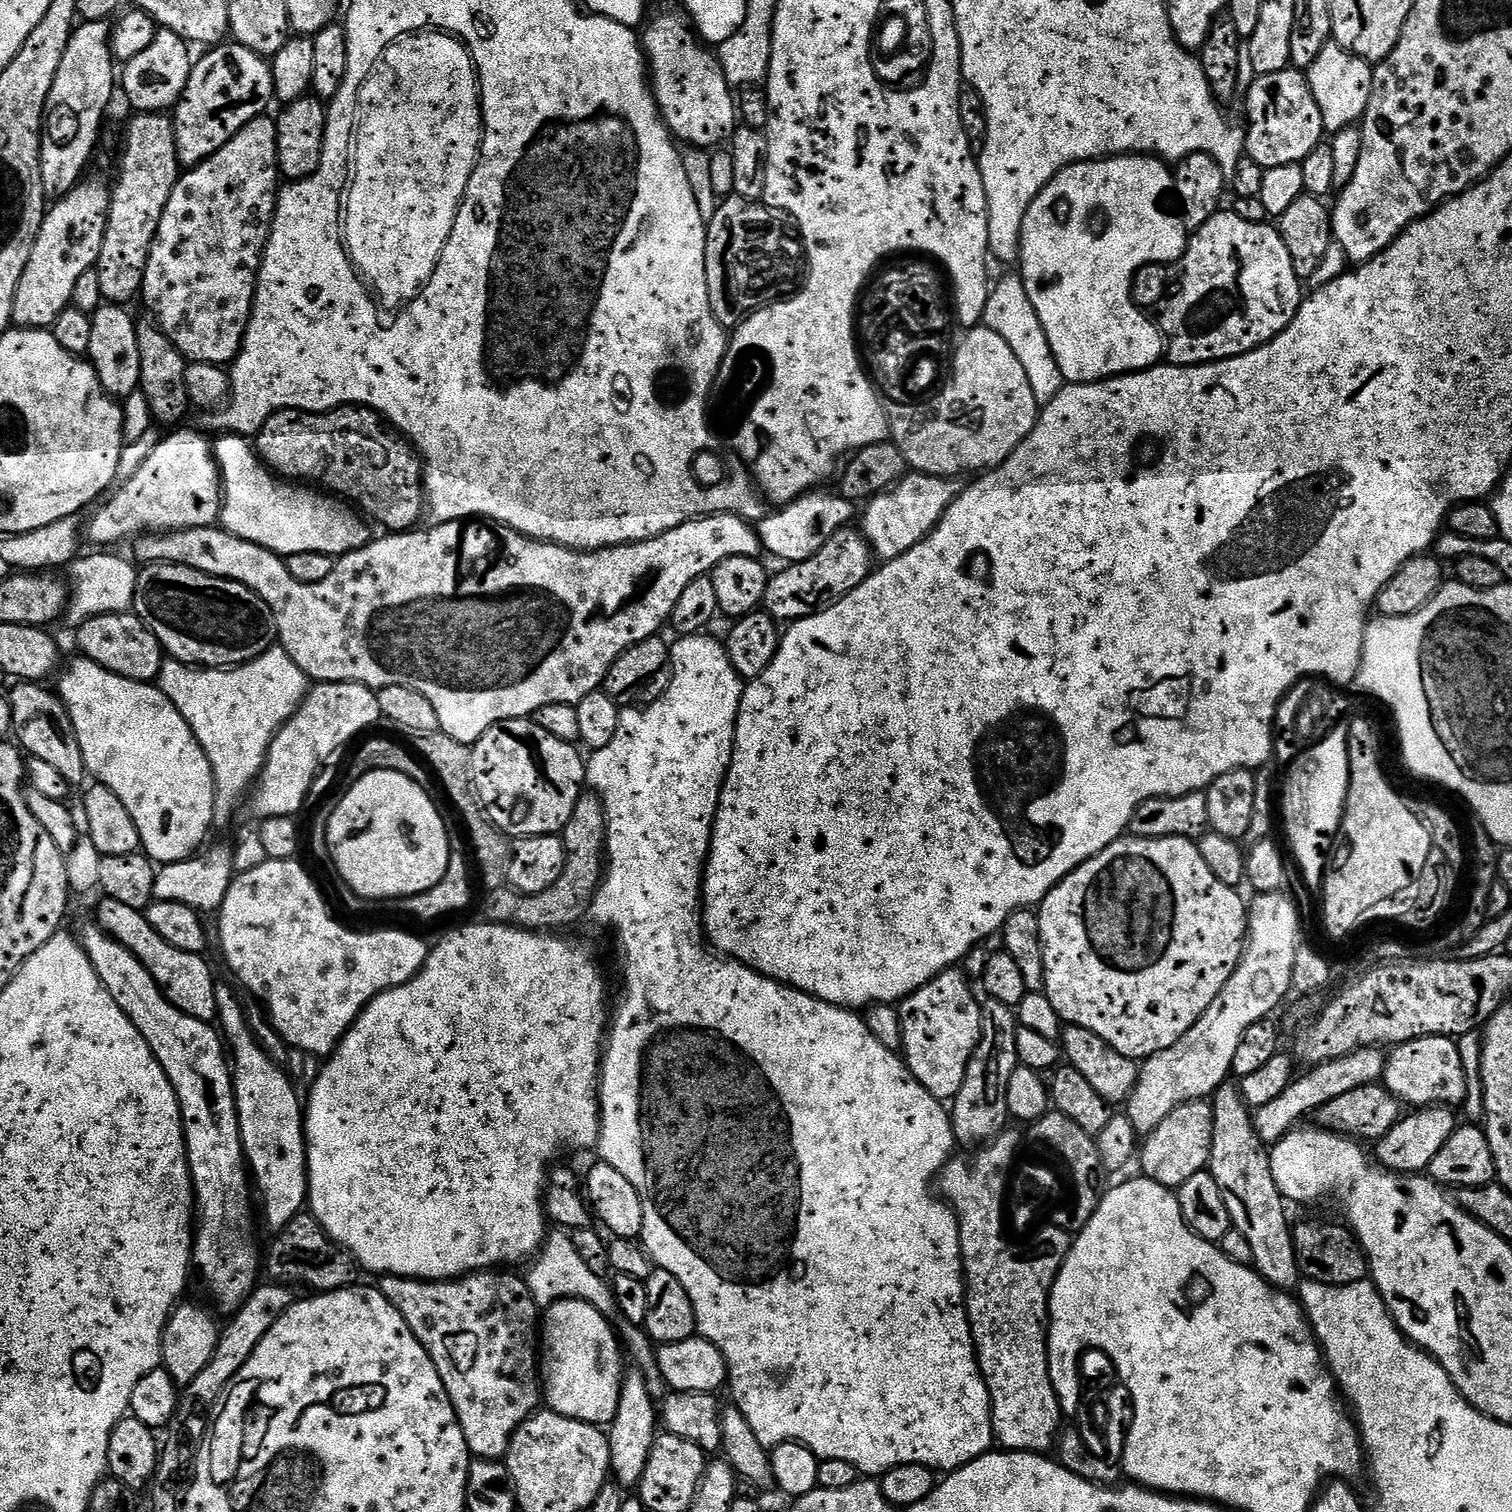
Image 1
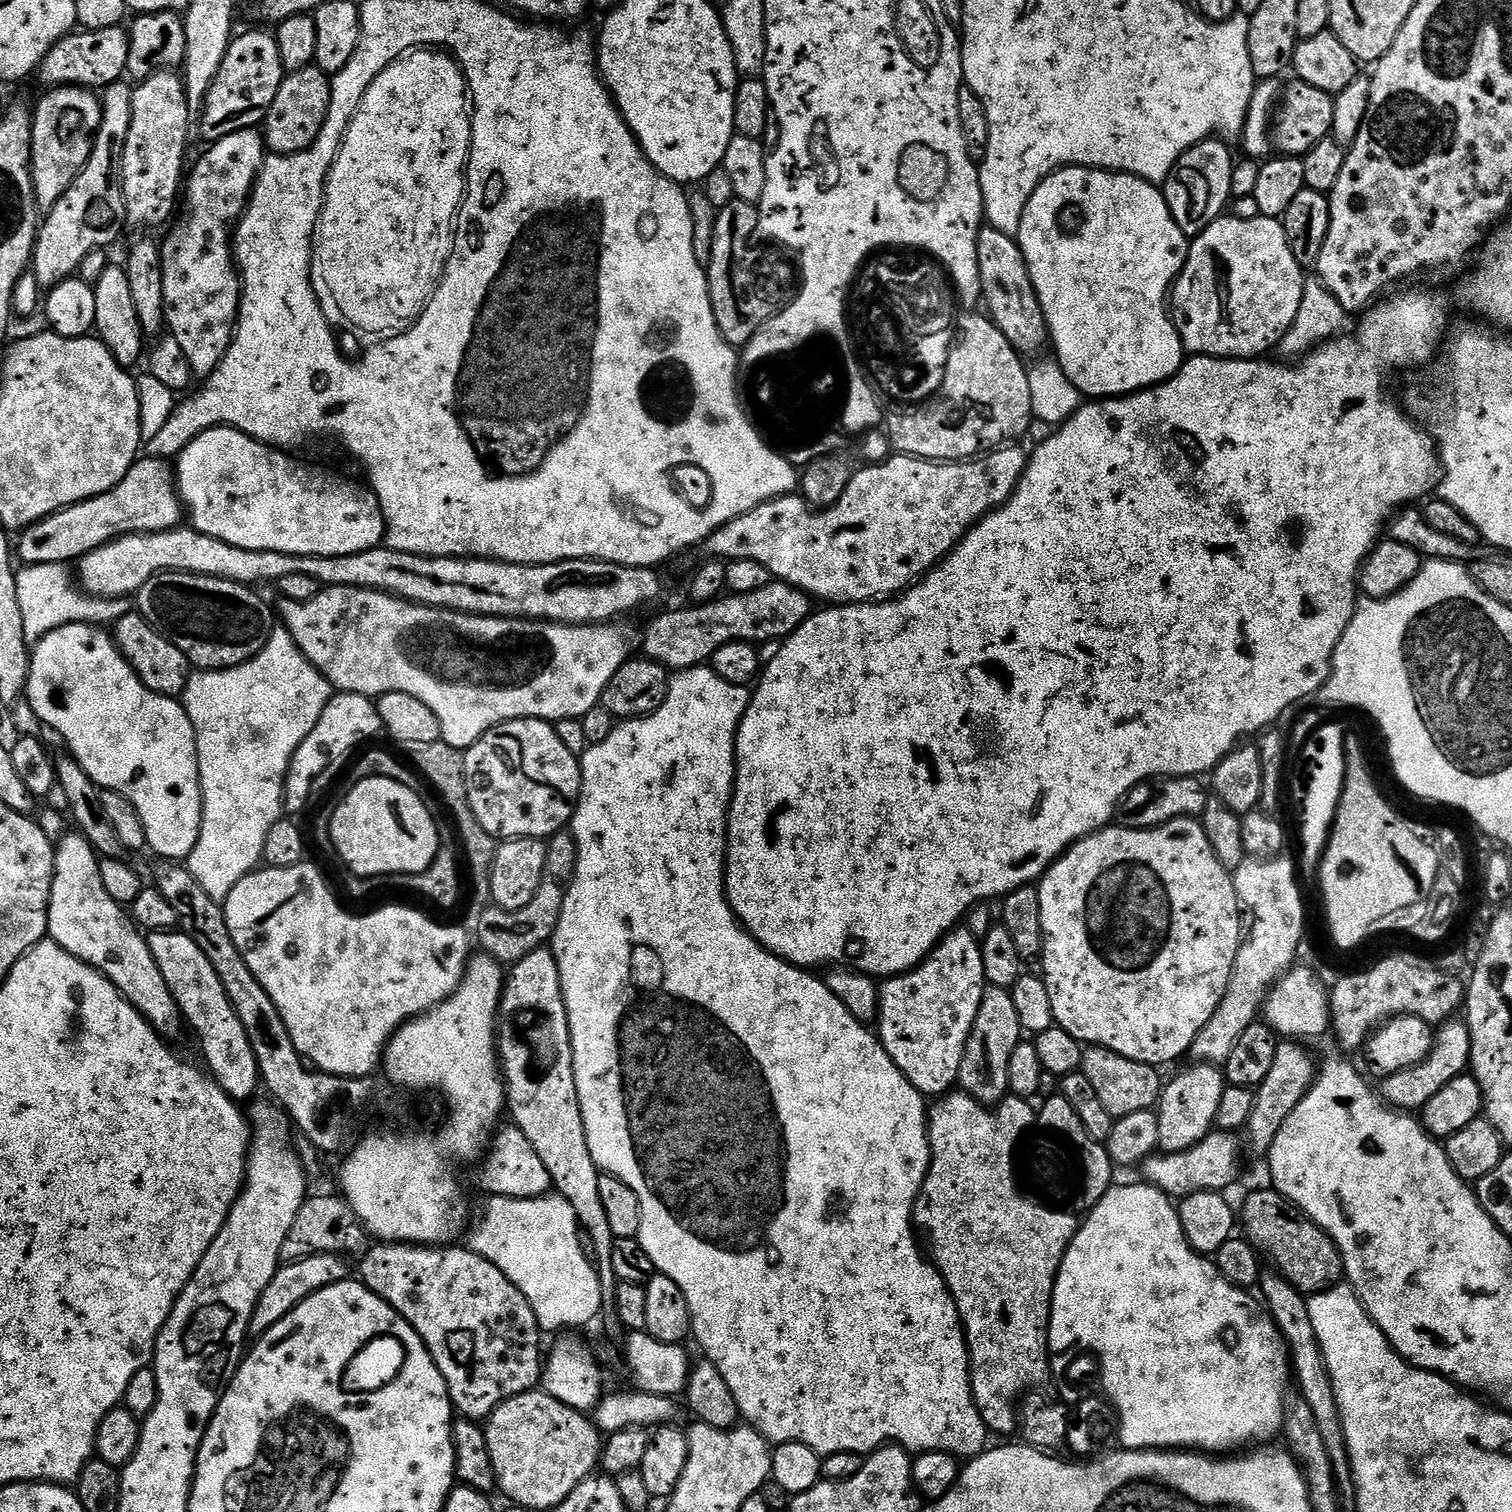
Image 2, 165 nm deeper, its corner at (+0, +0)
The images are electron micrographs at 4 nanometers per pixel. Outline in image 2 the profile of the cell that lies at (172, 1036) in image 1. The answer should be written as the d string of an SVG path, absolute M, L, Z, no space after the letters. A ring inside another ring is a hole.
M65 834L60 837L56 848L56 865L52 871L52 897L48 903L48 936L70 956L98 969L101 977L111 987L118 989L125 1000L130 1002L130 1006L137 1008L156 1032L165 1038L173 1038L182 1029L178 1002L174 1002L174 994L170 994L170 986L166 986L166 978L162 978L162 970L158 970L154 954L150 954L145 933L122 905L114 902L110 894L106 894L106 886L102 886L100 861L101 857L92 849L85 836Z

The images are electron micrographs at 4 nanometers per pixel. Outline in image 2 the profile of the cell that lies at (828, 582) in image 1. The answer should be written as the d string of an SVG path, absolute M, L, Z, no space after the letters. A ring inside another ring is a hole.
M773 579L771 584L762 586L762 590L750 590L750 594L721 594L709 604L687 607L664 612L645 626L643 655L647 659L658 662L663 668L679 670L707 665L714 650L731 640L783 641L809 620L814 600L793 584Z

